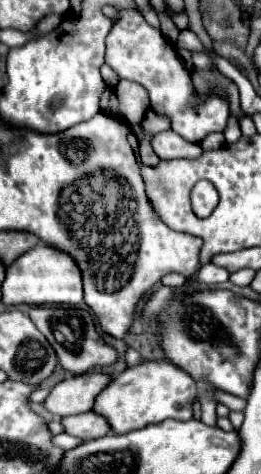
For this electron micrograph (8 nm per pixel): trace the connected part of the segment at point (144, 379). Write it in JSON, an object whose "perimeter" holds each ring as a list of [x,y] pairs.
{"perimeter":[[[155,359],[143,361],[139,367],[129,367],[119,377],[113,377],[109,387],[97,397],[93,411],[109,421],[113,433],[127,433],[165,419],[189,421],[197,395],[199,385],[187,371],[167,359]]]}

